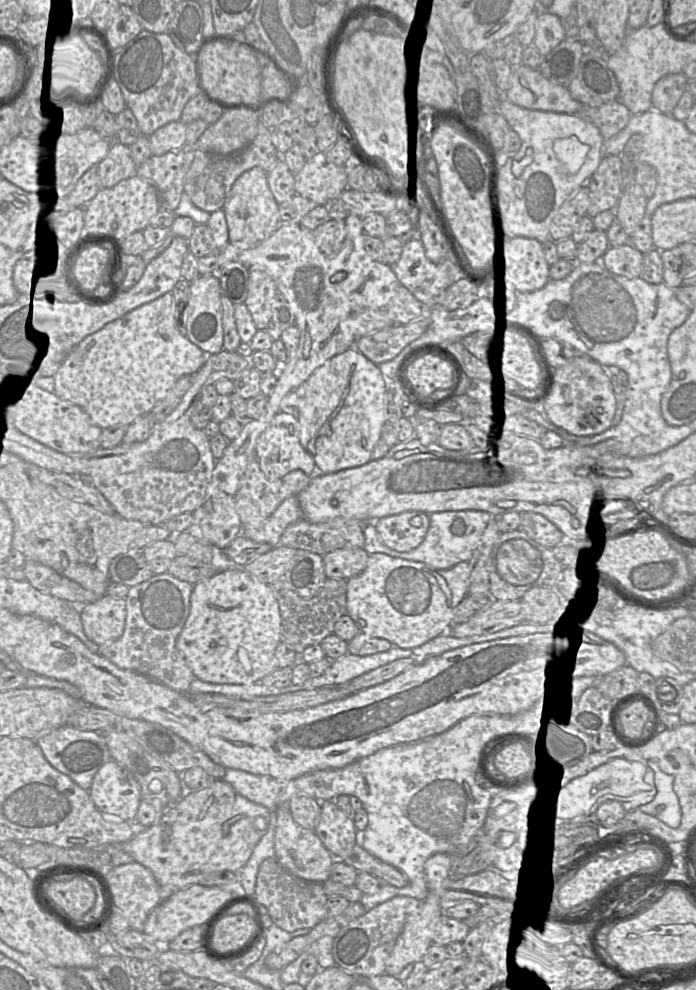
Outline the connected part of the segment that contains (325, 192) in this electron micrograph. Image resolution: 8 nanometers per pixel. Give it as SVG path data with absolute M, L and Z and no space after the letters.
M318 153L306 162L295 174L296 194L307 198L315 205L324 205L348 188L348 174L344 167L327 160Z

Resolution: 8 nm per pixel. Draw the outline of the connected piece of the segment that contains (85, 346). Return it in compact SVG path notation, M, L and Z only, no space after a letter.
M168 292L85 337L53 377L53 392L61 399L80 406L102 429L127 427L151 412L182 377L196 373L208 356L211 354L192 343L183 332L177 303L172 293Z

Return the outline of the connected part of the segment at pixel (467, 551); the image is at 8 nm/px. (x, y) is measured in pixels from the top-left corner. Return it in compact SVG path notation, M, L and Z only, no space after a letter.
M477 510L430 513L430 526L424 540L418 547L407 552L396 551L386 546L380 539L373 522L368 522L364 526L363 548L369 554L385 553L392 557L419 561L433 569L449 569L460 562L468 562L472 558L486 526L493 518L495 517L492 514Z

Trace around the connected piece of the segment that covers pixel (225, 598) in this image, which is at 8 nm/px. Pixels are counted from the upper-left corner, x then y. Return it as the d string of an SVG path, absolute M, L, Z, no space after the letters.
M232 568L194 584L189 615L176 646L202 681L253 684L279 669L275 651L281 642L282 619L270 584L244 568Z

